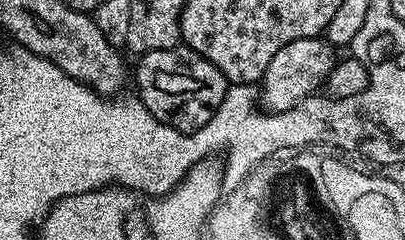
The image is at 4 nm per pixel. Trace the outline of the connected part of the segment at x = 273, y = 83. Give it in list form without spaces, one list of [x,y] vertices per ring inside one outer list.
[[[303,37],[299,41],[291,41],[291,45],[283,45],[283,49],[271,57],[271,65],[267,65],[265,75],[259,81],[259,99],[264,110],[270,113],[286,111],[299,105],[299,101],[318,94],[337,61],[333,44],[324,37]]]

